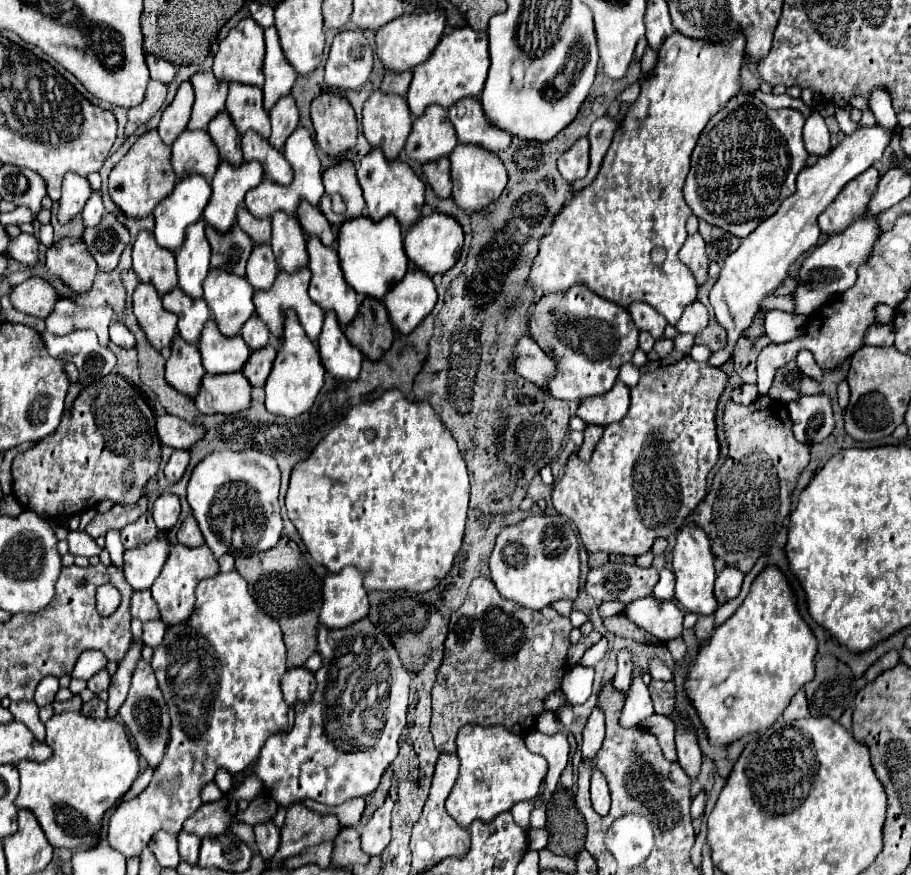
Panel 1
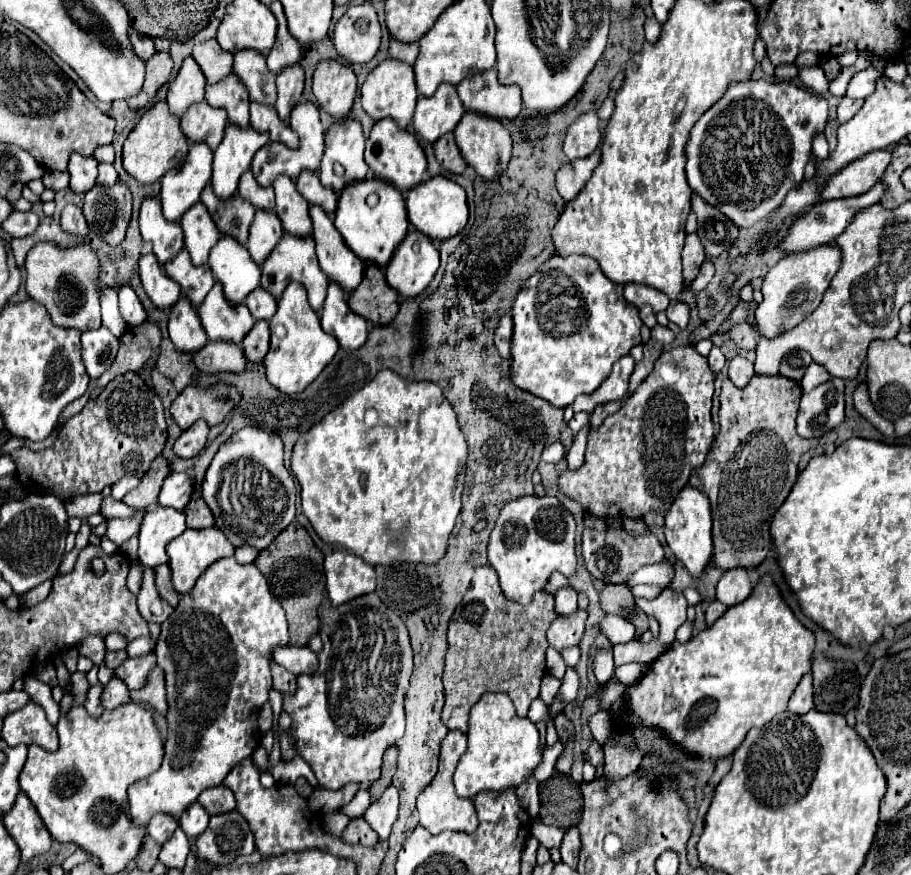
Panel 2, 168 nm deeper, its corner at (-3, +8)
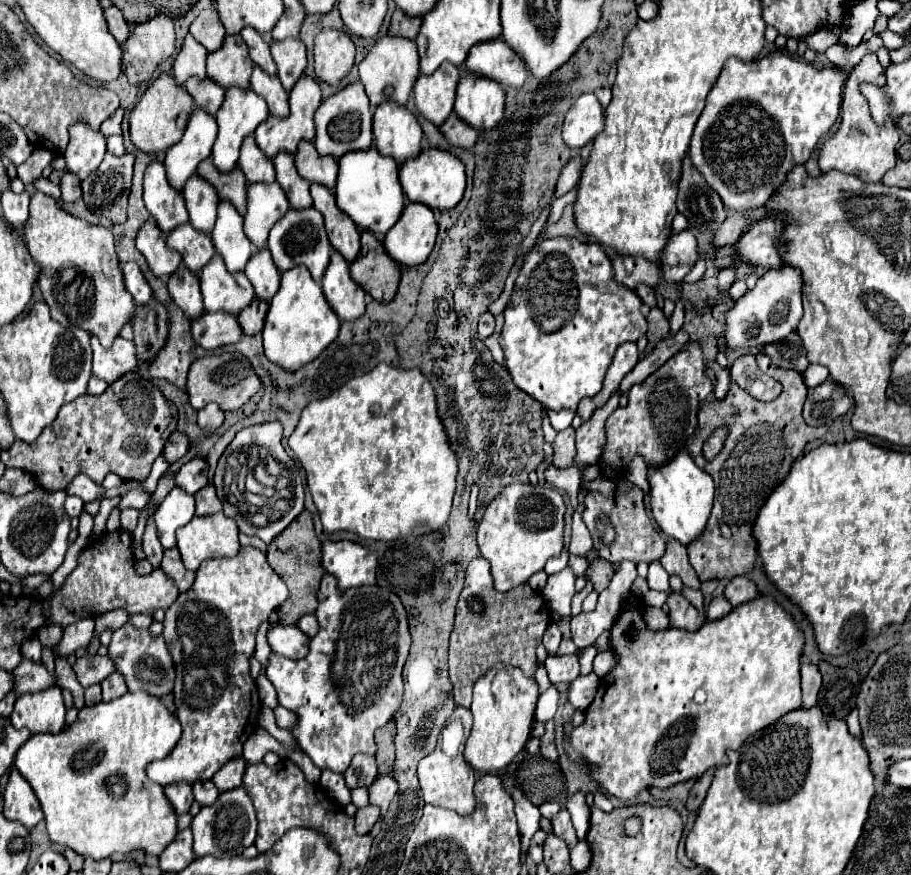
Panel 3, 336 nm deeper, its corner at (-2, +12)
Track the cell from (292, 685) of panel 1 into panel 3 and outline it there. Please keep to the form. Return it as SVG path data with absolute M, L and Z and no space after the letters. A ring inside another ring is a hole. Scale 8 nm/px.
M276 624L268 630L268 644L272 652L290 658L302 658L308 652L310 638L298 626L284 626Z

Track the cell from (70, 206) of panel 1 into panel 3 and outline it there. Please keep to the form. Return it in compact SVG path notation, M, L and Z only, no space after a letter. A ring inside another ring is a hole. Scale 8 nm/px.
M84 120L70 126L70 142L64 152L66 168L74 172L80 180L90 176L102 162L106 154L106 138L100 130L90 128Z

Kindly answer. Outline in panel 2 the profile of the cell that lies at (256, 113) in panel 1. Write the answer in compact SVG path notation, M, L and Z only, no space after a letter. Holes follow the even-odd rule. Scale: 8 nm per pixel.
M237 52L233 64L235 76L249 92L249 102L273 106L277 100L275 76L265 66L265 56L259 52Z

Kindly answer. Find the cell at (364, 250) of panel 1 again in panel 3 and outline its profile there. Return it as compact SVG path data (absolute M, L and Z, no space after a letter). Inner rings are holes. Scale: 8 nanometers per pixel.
M376 148L346 152L340 160L338 182L334 186L336 202L360 230L370 230L382 238L404 210L404 192L398 180L398 162L390 156L382 156Z

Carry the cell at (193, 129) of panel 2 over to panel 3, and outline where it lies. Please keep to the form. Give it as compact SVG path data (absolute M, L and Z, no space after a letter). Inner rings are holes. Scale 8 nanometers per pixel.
M188 78L184 82L184 88L190 92L194 98L194 106L206 108L210 114L216 114L222 100L224 100L224 88L218 86L214 80L206 78Z

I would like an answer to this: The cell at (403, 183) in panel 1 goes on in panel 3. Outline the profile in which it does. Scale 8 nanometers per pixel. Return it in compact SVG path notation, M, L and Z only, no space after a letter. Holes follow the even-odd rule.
M388 100L376 106L374 110L374 146L378 148L380 154L392 156L400 164L408 156L416 156L422 150L420 140L422 140L422 128L416 116L406 106L400 106L394 100Z

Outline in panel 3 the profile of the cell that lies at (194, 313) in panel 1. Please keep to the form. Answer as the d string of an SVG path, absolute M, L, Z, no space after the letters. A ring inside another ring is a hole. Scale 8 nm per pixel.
M188 222L168 234L168 244L170 244L170 248L174 248L182 254L184 264L192 272L198 272L216 252L212 238L210 238L210 232L196 230Z

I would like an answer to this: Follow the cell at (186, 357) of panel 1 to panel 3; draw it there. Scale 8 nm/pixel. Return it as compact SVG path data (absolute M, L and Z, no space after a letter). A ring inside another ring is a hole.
M180 264L180 268L168 278L168 290L172 294L172 300L178 304L178 308L182 308L182 312L190 320L202 316L204 304L202 304L198 274Z

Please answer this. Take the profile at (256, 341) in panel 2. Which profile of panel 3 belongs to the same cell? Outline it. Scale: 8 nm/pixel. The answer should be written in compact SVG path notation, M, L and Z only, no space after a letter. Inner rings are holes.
M252 300L242 312L238 312L238 324L242 326L244 334L258 334L262 330L264 318L268 312L268 302L266 300Z

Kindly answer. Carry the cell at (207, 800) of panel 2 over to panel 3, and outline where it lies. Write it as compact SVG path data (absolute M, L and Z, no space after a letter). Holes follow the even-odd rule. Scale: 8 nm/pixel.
M228 760L216 774L214 774L214 784L218 784L218 790L220 792L226 792L226 790L232 790L236 786L242 784L242 776L244 776L244 768L246 768L246 760Z

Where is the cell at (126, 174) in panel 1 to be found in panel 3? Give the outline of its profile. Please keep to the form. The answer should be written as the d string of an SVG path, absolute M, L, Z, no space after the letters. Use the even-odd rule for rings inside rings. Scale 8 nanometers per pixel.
M160 74L142 94L140 102L130 114L130 134L132 142L142 150L150 152L154 156L162 156L172 144L176 144L182 138L182 132L186 130L188 116L192 112L194 100L186 92L184 86L178 86L172 74Z

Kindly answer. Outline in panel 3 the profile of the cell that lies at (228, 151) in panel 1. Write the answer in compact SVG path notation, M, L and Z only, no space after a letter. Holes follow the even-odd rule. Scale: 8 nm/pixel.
M226 34L222 46L208 54L208 76L218 80L222 88L242 86L248 88L254 62L248 56L248 46L240 34Z

